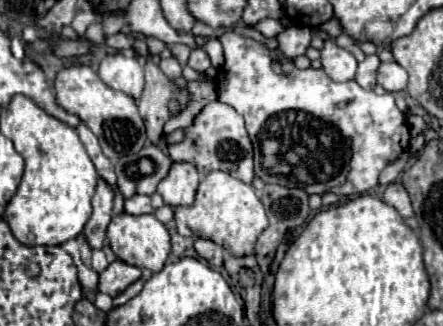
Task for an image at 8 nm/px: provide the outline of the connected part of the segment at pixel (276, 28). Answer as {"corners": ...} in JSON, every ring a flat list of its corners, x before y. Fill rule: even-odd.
{"corners":[[262,19,260,23,256,23,256,29,266,37,276,37,284,27,278,19]]}

